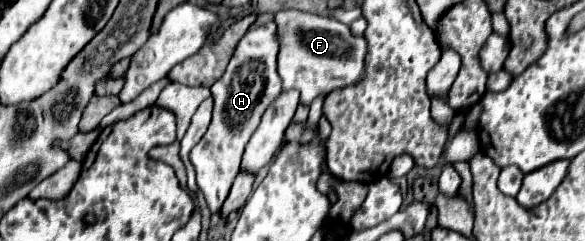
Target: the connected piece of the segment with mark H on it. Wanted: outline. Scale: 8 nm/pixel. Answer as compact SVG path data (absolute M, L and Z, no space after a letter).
M268 20L246 32L246 36L236 46L224 76L210 88L214 96L214 116L206 134L190 152L190 160L196 168L196 184L202 190L210 212L220 212L222 202L226 200L226 194L234 182L234 174L240 170L240 160L250 136L258 128L266 108L282 92L282 80L276 72L276 54L276 24L274 20Z

